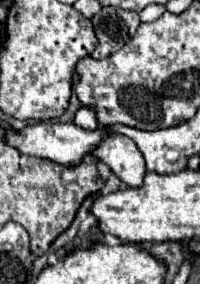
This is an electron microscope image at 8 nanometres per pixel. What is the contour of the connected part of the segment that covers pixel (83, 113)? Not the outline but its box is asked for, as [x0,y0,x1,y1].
[75,107,97,129]

